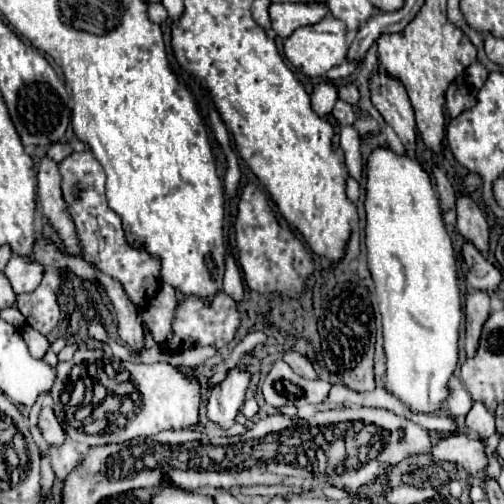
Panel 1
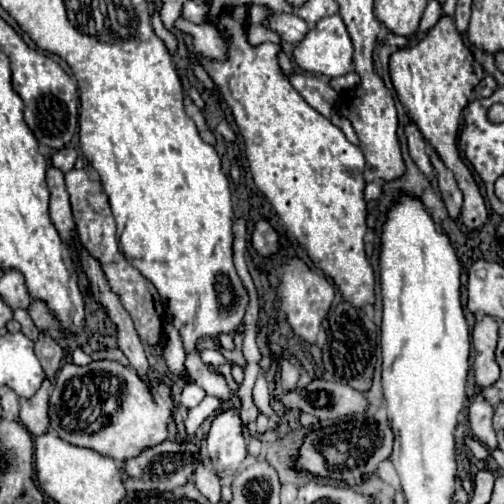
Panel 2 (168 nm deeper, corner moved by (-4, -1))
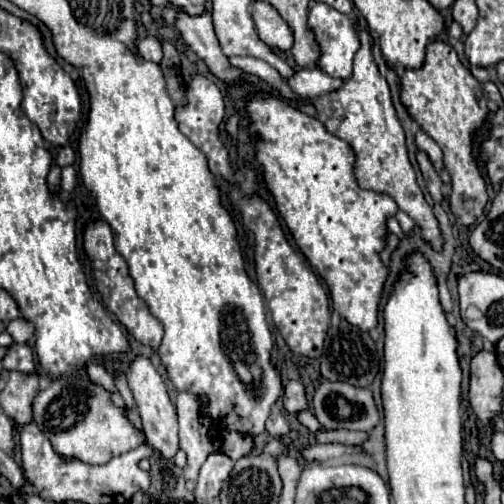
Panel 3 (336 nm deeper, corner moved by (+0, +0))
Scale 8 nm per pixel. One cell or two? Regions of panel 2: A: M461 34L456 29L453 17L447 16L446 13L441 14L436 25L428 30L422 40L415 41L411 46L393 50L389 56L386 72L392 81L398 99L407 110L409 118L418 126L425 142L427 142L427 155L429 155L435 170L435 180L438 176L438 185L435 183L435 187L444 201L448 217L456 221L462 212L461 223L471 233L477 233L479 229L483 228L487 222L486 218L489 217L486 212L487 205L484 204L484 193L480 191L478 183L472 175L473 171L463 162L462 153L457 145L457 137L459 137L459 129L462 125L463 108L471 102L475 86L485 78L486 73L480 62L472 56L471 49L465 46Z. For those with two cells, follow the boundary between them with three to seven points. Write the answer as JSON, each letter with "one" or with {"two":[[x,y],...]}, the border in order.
{"A":{"two":[[428,146],[437,153],[439,159],[455,179],[462,195],[462,211]]}}

